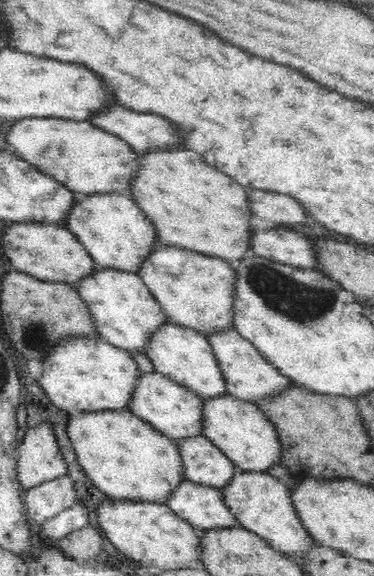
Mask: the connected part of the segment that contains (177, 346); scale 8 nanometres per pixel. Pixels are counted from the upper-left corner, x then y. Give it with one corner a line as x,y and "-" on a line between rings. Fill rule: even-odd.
172,322
160,328
150,340
146,356
154,364
154,370
166,378
181,384
192,392
196,391
203,399
217,399
228,394
226,379
221,364
214,353
208,336
201,332

